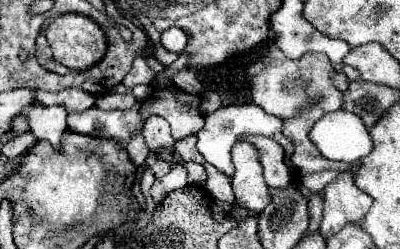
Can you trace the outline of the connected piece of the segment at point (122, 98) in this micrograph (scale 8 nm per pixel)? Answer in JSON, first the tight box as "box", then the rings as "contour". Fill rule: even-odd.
{"box":[96,94,136,110],"contour":[[[106,94],[96,102],[96,108],[100,110],[128,110],[132,108],[136,98],[132,94]]]}

